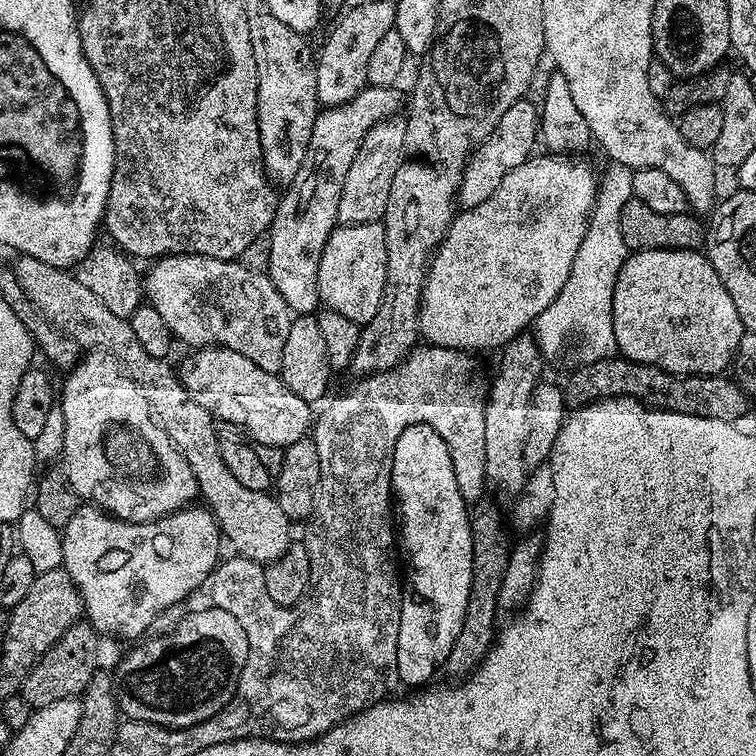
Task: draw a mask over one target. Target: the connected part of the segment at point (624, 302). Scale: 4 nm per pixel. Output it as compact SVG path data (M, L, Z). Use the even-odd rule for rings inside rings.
M645 248L643 250L636 250L625 259L622 270L618 274L618 278L614 282L614 298L612 299L612 321L614 322L614 338L616 339L616 347L619 355L627 356L629 360L638 362L639 364L649 364L655 368L661 368L664 372L672 372L676 376L719 376L725 371L724 367L731 365L736 359L736 351L738 350L738 342L742 342L745 334L745 326L742 318L738 318L738 309L734 307L734 302L730 298L730 294L726 294L726 286L722 286L722 278L718 278L718 274L714 270L714 266L708 261L707 255L703 251L693 250L691 248Z

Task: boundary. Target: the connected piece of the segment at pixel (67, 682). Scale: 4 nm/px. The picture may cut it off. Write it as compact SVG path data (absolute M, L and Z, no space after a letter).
M77 622L70 626L70 630L66 630L60 641L30 670L22 689L24 701L32 705L33 709L38 709L79 697L98 670L96 640L98 641L98 633L91 624Z

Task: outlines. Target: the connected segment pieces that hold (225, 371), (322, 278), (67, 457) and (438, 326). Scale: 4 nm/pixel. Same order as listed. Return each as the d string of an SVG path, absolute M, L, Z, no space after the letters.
M200 346L193 352L196 353L192 360L179 365L180 381L190 398L194 398L194 402L198 402L198 406L206 409L217 421L229 420L237 424L242 431L249 432L244 434L257 445L269 444L272 450L289 448L309 435L314 424L313 405L298 398L298 394L287 388L277 373L254 366L250 358L229 348Z
M383 223L340 224L328 234L318 266L318 290L324 308L350 318L350 322L366 325L382 302L382 286L386 286L386 234Z
M107 350L89 351L63 379L64 389L61 387L58 392L58 405L65 418L62 466L70 478L70 486L74 486L74 490L80 495L81 501L91 501L93 505L99 506L105 513L115 516L118 520L130 520L134 524L147 524L153 520L159 520L161 516L169 516L171 512L177 512L180 508L187 508L195 501L192 499L197 499L198 487L196 478L190 470L190 462L186 462L186 458L180 453L178 446L174 446L174 442L166 434L164 425L154 419L149 393L136 383L135 379L122 367L121 361L117 360L111 352Z
M533 154L528 157L522 166L514 166L502 182L498 182L498 190L473 208L465 208L457 211L452 218L452 225L444 234L444 241L436 247L432 259L428 265L428 274L424 277L424 288L420 292L420 326L419 335L424 336L429 345L437 348L458 348L461 350L476 350L472 348L496 348L503 349L514 337L527 333L533 327L538 314L546 310L546 307L561 292L565 285L566 278L573 266L574 254L581 244L585 230L588 226L588 219L591 216L592 208L596 204L596 190L598 186L598 174L595 173L584 158L569 158L564 154Z

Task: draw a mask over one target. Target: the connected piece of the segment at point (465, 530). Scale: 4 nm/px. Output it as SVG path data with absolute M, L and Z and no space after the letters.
M415 424L406 430L402 430L402 434L394 446L394 458L392 459L392 495L398 501L398 520L400 516L400 532L398 528L398 540L399 543L400 540L404 543L404 552L408 555L409 566L412 567L412 573L409 574L408 580L406 576L406 579L403 581L402 595L400 597L400 621L398 622L398 670L400 671L400 674L398 680L401 685L404 683L420 684L416 686L424 686L431 681L428 679L430 679L436 671L441 671L442 665L450 654L451 647L454 646L455 639L458 638L459 630L462 628L462 622L466 613L466 604L470 597L472 578L473 541L470 512L467 512L467 510L464 509L464 507L466 507L466 501L464 495L460 493L458 478L454 474L450 450L448 449L448 444L444 440L444 436L438 434L438 430L434 430L428 424Z

